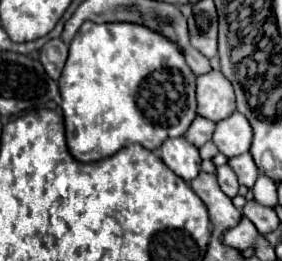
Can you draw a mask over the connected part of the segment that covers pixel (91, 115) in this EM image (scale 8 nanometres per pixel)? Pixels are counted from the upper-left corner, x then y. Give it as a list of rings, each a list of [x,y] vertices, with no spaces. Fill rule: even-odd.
[[[83,23],[69,45],[69,57],[59,79],[61,109],[67,129],[67,147],[77,161],[89,163],[111,157],[119,149],[139,143],[147,149],[161,147],[167,137],[185,135],[195,119],[195,75],[175,43],[133,23]]]

